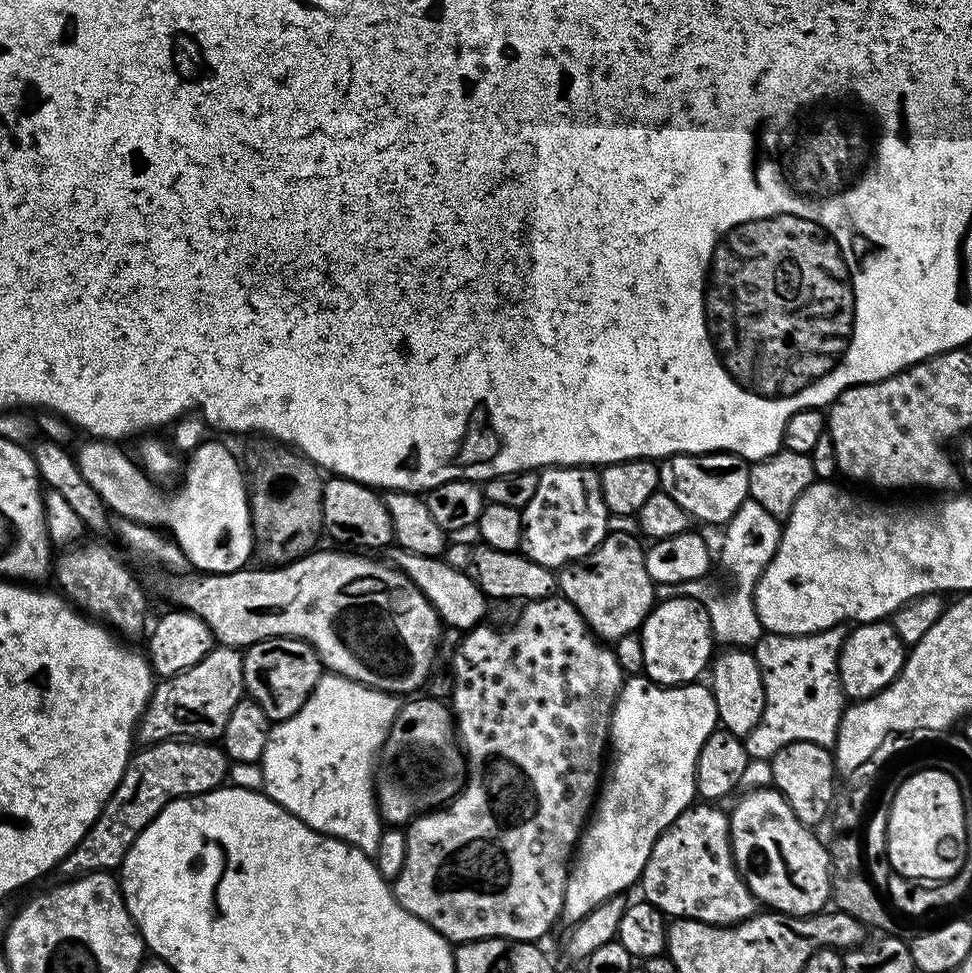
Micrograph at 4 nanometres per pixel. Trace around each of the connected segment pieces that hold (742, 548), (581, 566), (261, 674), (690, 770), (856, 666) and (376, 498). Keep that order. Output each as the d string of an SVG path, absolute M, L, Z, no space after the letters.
M751 498L744 500L742 506L734 510L728 523L723 525L724 541L720 544L718 564L724 567L728 575L728 589L703 601L710 618L712 638L717 645L751 649L765 635L754 606L754 590L758 586L758 578L762 578L766 566L778 550L781 531L782 524L778 517L758 506L758 502Z
M614 530L590 554L559 569L559 593L571 599L583 611L596 612L597 618L603 623L600 632L606 636L605 639L617 640L631 633L655 608L656 585L646 573L645 549L640 543L641 539L635 533L632 535Z
M272 636L268 640L259 640L257 644L243 649L242 655L245 693L258 702L262 710L266 710L272 722L282 722L298 714L322 675L320 655L305 640L295 640L292 636Z
M629 675L625 679L624 684L620 688L620 697L616 699L616 708L612 711L612 731L610 733L610 767L606 772L606 779L603 781L602 787L599 789L598 795L594 801L594 807L590 813L590 819L587 821L586 827L578 841L578 847L574 852L574 863L571 865L568 874L568 885L566 886L566 894L564 895L563 919L569 922L577 922L584 916L594 911L599 904L606 902L611 896L620 893L627 893L627 888L631 884L635 885L640 879L640 875L644 873L646 866L646 858L650 858L650 850L654 846L654 842L660 837L668 827L674 822L674 818L678 818L678 814L682 814L697 799L696 794L696 763L698 762L698 754L702 750L702 742L706 742L706 738L718 727L716 718L716 703L712 697L711 687L705 686L703 683L693 682L690 684L681 684L679 686L665 686L656 684L649 680L647 676Z
M888 622L857 623L853 628L856 629L845 635L840 648L840 689L853 701L867 700L899 676L904 667L906 645Z
M337 475L325 479L322 514L324 532L332 535L340 543L337 545L372 550L368 548L386 547L387 549L393 543L392 519L384 505L384 496L377 489L369 488L367 484L359 484L353 480L347 480L345 476Z

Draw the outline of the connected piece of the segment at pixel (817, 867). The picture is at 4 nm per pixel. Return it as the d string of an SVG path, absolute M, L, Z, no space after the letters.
M775 787L753 788L743 793L744 797L730 808L728 829L732 839L732 857L740 876L748 889L756 896L761 905L771 911L782 912L789 916L814 916L829 907L832 895L830 879L830 852L815 835L813 829L806 827L794 818L794 810L777 792Z

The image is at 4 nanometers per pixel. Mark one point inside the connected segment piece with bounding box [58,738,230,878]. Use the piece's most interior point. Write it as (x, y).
(162, 772)

